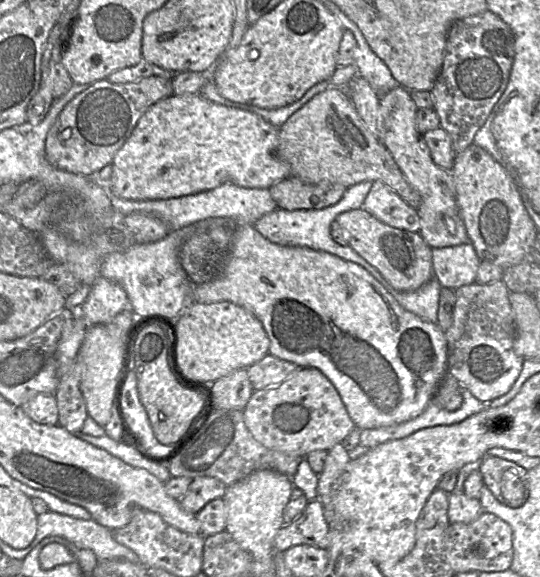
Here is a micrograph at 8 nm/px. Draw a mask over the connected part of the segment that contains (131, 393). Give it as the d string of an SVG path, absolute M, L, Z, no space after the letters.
M133 368L122 390L121 407L130 429L150 454L163 455L172 449L173 445L161 444L153 433L147 412L139 398L137 378Z

